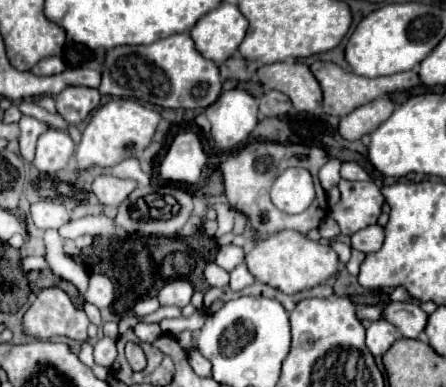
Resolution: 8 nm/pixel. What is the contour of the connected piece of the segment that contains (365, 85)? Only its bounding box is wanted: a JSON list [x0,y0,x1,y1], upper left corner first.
[310,61,418,117]

